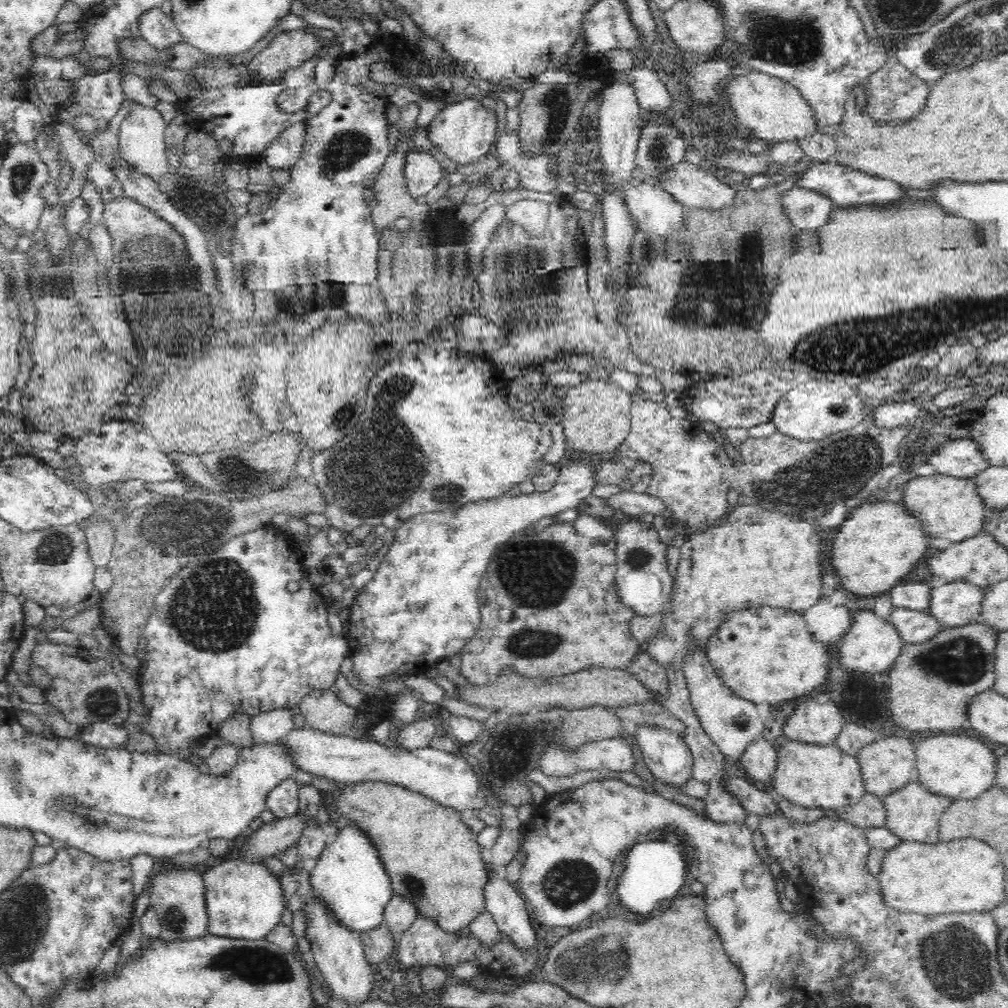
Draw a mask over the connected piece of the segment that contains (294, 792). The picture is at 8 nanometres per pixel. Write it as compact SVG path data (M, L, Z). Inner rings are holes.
M293 774L281 780L267 794L265 808L270 809L277 818L292 818L299 814L298 784Z

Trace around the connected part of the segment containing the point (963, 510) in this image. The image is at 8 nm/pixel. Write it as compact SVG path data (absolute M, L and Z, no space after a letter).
M942 474L914 477L900 485L903 490L902 504L920 520L922 530L928 538L940 538L951 543L972 538L983 532L985 506L977 496L972 478L954 478Z

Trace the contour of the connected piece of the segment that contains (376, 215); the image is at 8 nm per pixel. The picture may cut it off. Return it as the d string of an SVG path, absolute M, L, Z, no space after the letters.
M421 121L416 122L409 130L409 135L405 139L404 135L402 135L398 144L393 147L388 158L381 166L374 187L371 188L374 193L373 202L368 204L371 208L371 219L373 220L378 236L382 234L384 228L388 225L392 225L395 220L402 218L402 216L405 216L413 223L422 223L434 214L433 207L430 207L426 203L417 203L414 201L414 197L408 193L404 168L406 168L406 158L408 158L408 152L410 152L410 150L420 150L434 154L436 148L438 148L438 145L430 140L426 126Z

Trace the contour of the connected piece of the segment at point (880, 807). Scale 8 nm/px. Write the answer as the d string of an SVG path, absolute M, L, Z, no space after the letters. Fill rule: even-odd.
M864 793L859 801L836 808L836 814L860 830L885 826L885 806L877 796Z

